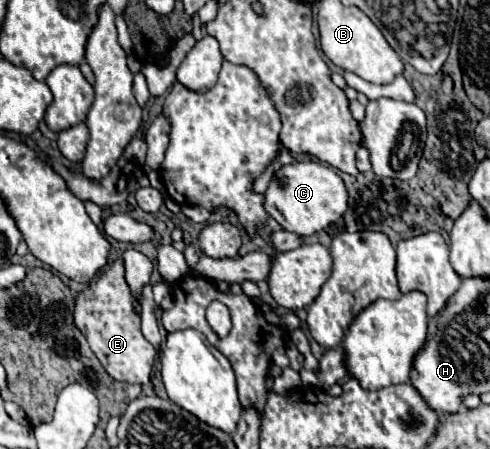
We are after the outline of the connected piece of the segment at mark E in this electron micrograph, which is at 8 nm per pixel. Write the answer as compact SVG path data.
M116 258L110 268L76 296L74 324L84 334L88 346L104 366L104 370L118 382L146 386L154 362L154 346L142 336L140 330L140 300L130 290L124 278L124 260Z

